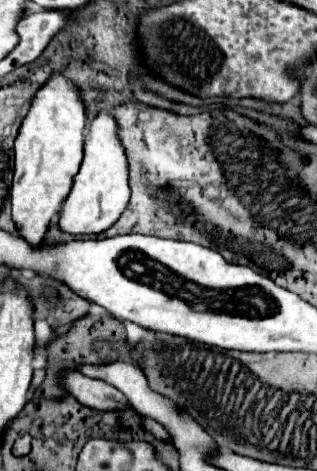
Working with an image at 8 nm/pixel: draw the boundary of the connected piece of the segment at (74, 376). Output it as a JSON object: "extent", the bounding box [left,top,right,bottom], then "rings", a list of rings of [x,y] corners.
{"extent":[62,372,134,412],"rings":[[[66,372],[62,376],[64,388],[84,406],[100,410],[100,412],[114,412],[114,410],[134,410],[128,398],[116,390],[114,386],[106,384],[104,380],[88,378],[80,372]]]}

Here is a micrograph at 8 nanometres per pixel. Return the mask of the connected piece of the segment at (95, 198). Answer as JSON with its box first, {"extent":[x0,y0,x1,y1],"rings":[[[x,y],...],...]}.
{"extent":[60,114,130,234],"rings":[[[100,114],[90,120],[90,138],[84,150],[84,162],[74,176],[70,196],[64,200],[60,210],[60,230],[66,234],[102,234],[106,232],[124,212],[130,186],[128,186],[128,162],[120,138],[116,134],[116,122],[110,114]]]}

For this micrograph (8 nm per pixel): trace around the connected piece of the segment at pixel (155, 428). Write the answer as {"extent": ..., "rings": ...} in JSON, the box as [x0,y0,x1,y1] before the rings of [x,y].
{"extent":[138,414,172,442],"rings":[[[138,414],[138,416],[140,416],[140,422],[142,422],[142,428],[146,428],[148,434],[152,434],[154,438],[158,438],[162,442],[172,442],[172,434],[160,422],[156,422],[154,418],[148,418],[144,414]]]}

